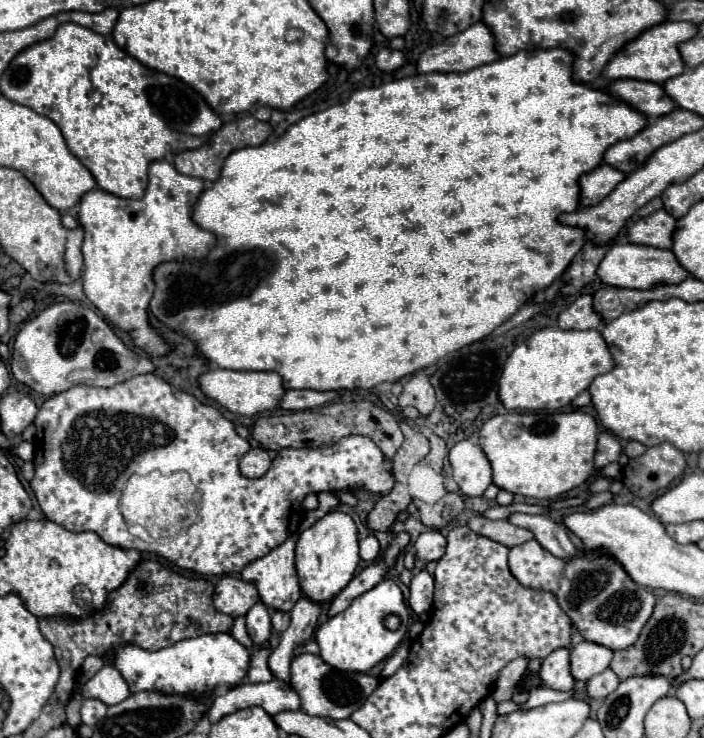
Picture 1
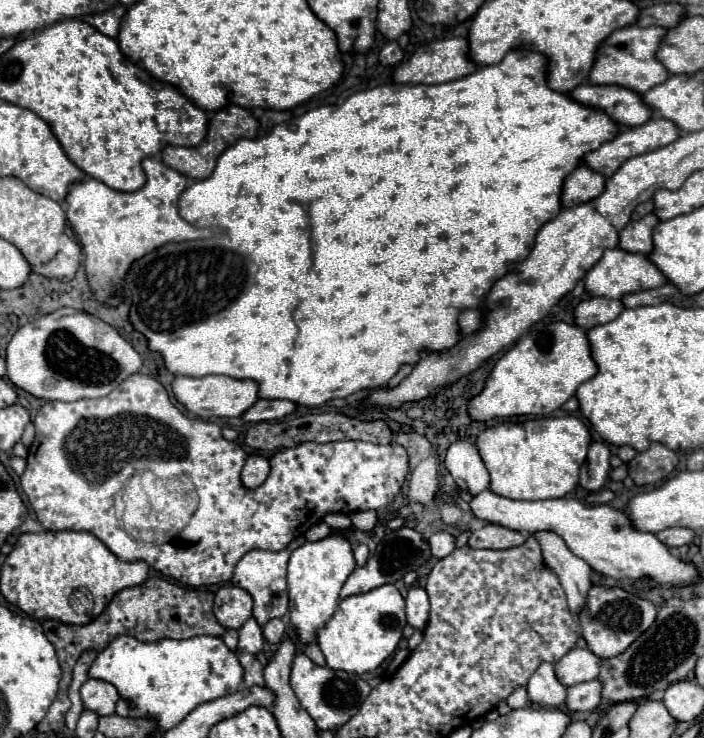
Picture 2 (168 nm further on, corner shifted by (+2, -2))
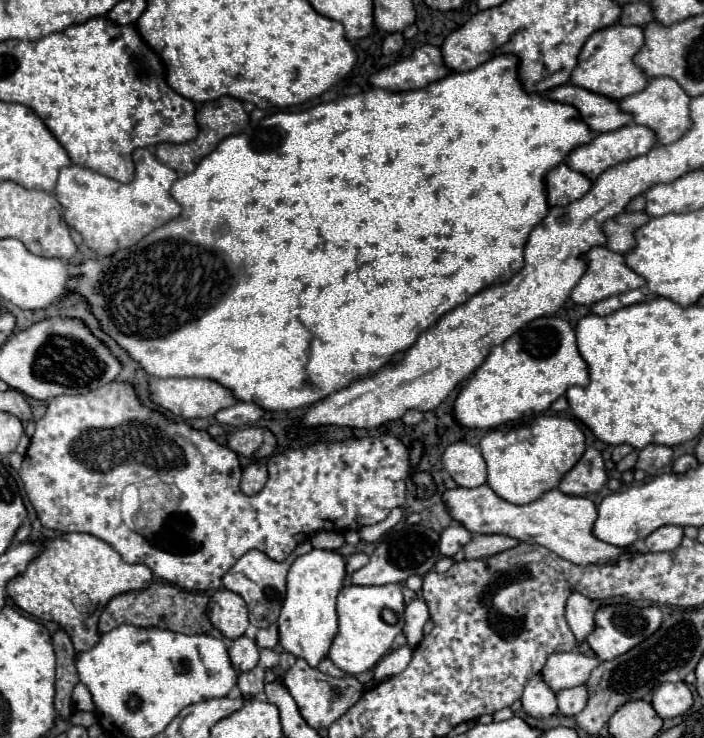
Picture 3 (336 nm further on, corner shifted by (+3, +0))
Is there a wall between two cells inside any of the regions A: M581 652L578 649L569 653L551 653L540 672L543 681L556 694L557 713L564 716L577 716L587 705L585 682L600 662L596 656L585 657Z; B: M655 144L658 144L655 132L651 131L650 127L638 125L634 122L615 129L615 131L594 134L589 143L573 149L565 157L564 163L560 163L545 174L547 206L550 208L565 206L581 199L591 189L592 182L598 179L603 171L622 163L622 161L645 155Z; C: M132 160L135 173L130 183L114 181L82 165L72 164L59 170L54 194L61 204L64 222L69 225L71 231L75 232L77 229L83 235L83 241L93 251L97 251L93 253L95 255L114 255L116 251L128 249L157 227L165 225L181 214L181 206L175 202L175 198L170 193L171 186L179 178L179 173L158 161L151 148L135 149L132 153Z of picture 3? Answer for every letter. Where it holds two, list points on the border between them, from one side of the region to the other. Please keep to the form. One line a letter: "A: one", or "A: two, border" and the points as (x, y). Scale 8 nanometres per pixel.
A: two, border (584, 685), (562, 688), (555, 693)
B: two, border (564, 163), (574, 170), (581, 172), (592, 181)
C: one

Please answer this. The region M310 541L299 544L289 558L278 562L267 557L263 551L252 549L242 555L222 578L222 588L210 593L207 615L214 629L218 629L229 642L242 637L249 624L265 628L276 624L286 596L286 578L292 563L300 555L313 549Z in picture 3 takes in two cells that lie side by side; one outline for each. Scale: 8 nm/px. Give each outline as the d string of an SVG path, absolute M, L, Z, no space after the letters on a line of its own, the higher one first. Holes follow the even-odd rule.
M304 541L291 552L288 559L282 562L267 557L263 551L257 549L247 551L225 573L222 578L222 588L227 589L227 591L233 591L233 593L243 597L248 608L249 624L258 628L276 624L284 603L284 596L286 596L286 578L289 568L291 568L297 557L308 554L313 548L313 544L310 541Z
M219 588L210 593L210 601L207 604L207 615L214 629L218 629L227 642L242 637L249 625L248 608L243 597L224 588Z

